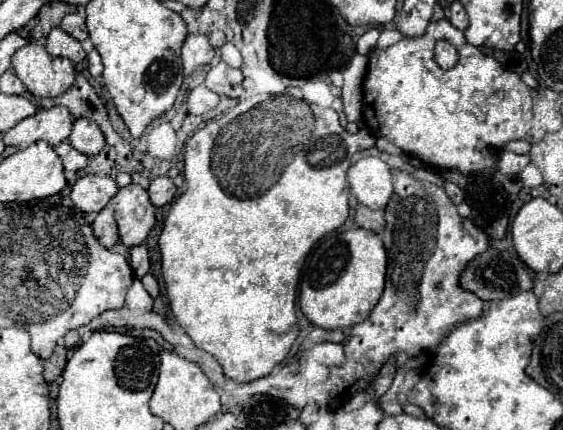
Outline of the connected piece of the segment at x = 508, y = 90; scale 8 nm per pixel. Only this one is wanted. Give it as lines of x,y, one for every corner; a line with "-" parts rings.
447,18
433,20
433,36
447,38
459,50
459,64
453,66
451,70
441,70
435,66
433,58
429,56
429,42
423,42
427,40
427,34
417,40
403,38
395,46
373,54
369,74
365,80
363,116
371,120
371,126
381,136
395,142
404,153
417,157
426,166
457,168
461,174
471,174
481,170
497,172
495,168
497,152
491,158
485,158
483,154
486,150
489,152
489,148
492,153
493,149
503,150
503,146
512,140
525,140
533,144
543,139
546,134
543,126
540,131
531,130
537,129
532,128
531,124
534,117
533,95
520,75
504,69
495,58
481,54
477,46
467,44
463,32
453,28
447,22

